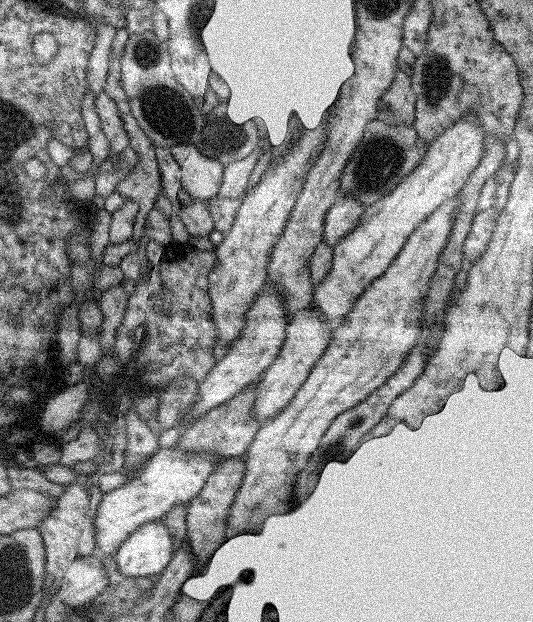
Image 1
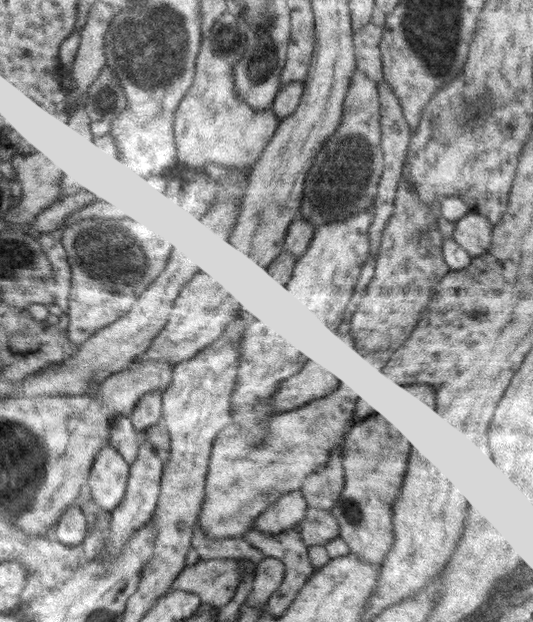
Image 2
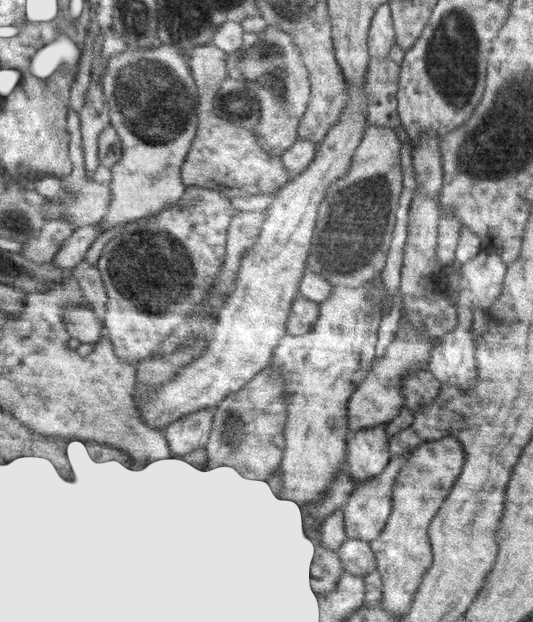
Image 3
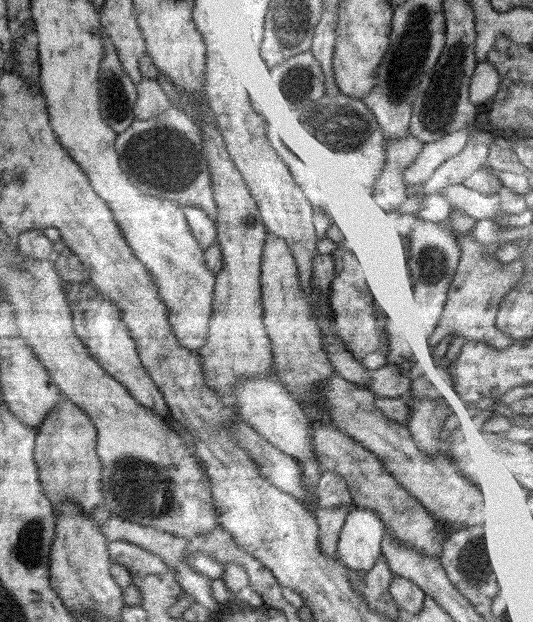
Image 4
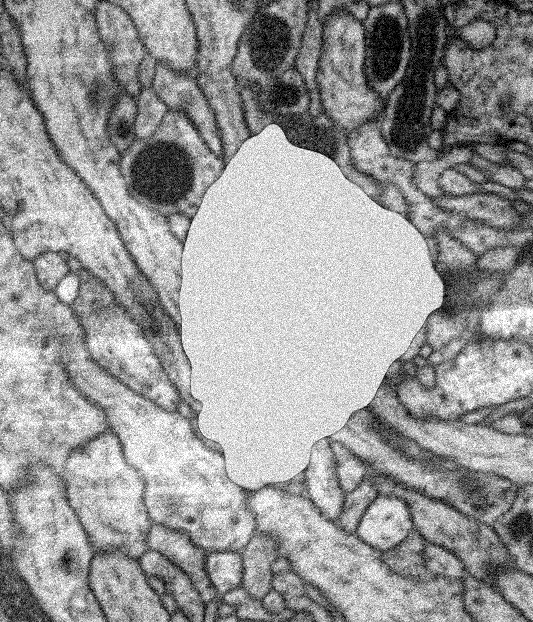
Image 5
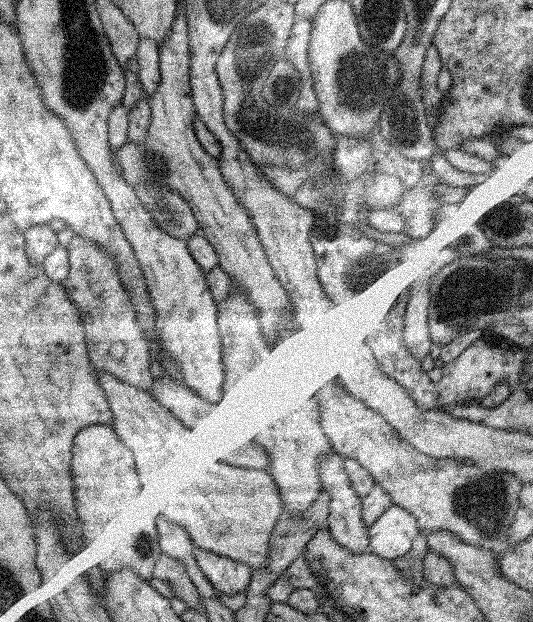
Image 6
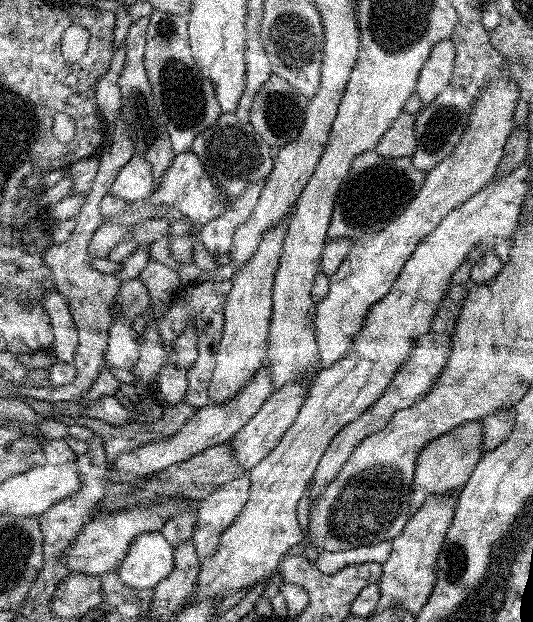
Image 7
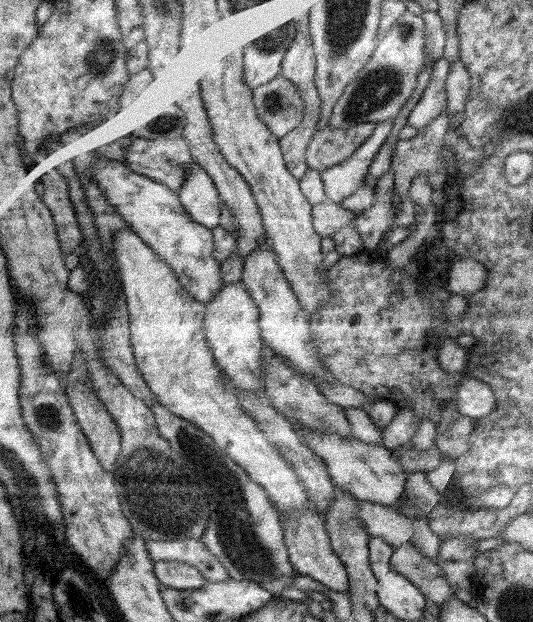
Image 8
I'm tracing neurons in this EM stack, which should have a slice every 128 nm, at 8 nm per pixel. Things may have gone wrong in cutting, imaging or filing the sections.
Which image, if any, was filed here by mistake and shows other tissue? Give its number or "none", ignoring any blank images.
none

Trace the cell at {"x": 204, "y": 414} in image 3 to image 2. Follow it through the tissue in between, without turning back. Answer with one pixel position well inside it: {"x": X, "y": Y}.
{"x": 149, "y": 410}

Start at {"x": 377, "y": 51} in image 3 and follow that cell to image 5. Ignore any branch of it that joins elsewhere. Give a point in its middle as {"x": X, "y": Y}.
{"x": 175, "y": 91}

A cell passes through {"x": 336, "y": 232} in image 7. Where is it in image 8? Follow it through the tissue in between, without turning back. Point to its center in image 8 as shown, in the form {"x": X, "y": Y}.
{"x": 163, "y": 160}

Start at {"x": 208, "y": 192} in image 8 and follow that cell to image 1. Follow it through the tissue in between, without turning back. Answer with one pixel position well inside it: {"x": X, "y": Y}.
{"x": 345, "y": 215}

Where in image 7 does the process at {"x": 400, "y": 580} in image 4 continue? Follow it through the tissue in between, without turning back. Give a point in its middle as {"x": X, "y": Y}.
{"x": 77, "y": 595}

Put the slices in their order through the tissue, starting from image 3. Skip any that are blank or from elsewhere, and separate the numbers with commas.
3, 2, 6, 5, 4, 7, 1, 8

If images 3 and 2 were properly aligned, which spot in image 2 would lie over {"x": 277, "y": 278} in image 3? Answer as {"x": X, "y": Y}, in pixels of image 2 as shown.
{"x": 258, "y": 245}

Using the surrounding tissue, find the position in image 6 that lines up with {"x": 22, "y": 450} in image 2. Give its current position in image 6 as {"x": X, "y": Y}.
{"x": 484, "y": 496}

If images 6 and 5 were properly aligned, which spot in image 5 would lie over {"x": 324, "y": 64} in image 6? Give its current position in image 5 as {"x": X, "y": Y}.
{"x": 336, "y": 83}

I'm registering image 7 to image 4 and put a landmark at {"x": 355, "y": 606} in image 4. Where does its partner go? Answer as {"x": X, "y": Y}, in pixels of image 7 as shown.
{"x": 144, "y": 611}

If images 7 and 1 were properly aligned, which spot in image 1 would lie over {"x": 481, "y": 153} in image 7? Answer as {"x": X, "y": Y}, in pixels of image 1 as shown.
{"x": 475, "y": 122}

